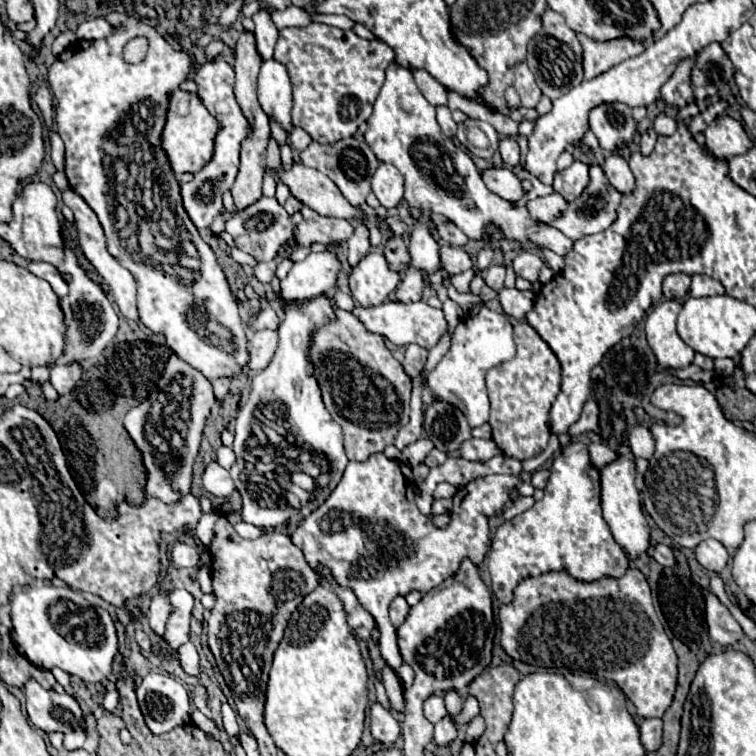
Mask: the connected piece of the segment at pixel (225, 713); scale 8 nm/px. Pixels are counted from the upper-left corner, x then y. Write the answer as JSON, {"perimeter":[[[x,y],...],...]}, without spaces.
{"perimeter":[[[222,703],[222,719],[224,719],[224,729],[230,735],[232,743],[238,743],[238,723],[236,723],[236,713],[232,711],[232,707],[228,703]]]}

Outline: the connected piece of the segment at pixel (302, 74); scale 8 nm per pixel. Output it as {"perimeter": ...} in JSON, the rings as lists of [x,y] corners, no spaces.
{"perimeter":[[[310,23],[300,29],[280,29],[274,59],[288,67],[294,89],[294,127],[308,131],[314,141],[336,143],[352,137],[370,117],[374,99],[384,83],[384,71],[394,59],[394,51],[378,39],[368,41],[360,39],[354,31]]]}

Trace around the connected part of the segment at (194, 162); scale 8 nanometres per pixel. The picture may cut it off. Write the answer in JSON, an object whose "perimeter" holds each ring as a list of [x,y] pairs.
{"perimeter":[[[180,89],[170,93],[166,123],[164,123],[160,139],[162,139],[162,149],[176,175],[198,173],[210,161],[212,151],[214,151],[216,133],[218,133],[218,121],[208,113],[208,109],[202,105],[196,93],[186,93]]]}

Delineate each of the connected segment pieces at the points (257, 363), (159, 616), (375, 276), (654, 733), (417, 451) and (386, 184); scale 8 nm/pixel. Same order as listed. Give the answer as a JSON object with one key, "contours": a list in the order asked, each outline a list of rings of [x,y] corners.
{"contours":[[[[264,329],[256,331],[250,339],[250,369],[266,369],[270,359],[274,357],[274,351],[278,347],[278,333]]],[[[156,593],[150,601],[150,609],[148,609],[148,623],[150,623],[150,629],[162,637],[164,635],[164,627],[166,627],[166,621],[170,617],[170,611],[174,611],[174,607],[170,607],[170,599],[168,599],[168,593]]],[[[378,249],[362,257],[350,273],[352,297],[362,307],[372,307],[386,301],[386,297],[396,291],[398,283],[400,275],[388,269],[388,263]]],[[[644,719],[640,725],[640,741],[646,751],[662,747],[662,719]]],[[[419,439],[402,450],[402,462],[411,467],[416,467],[424,461],[426,455],[428,455],[433,448],[434,444],[430,439]]],[[[380,163],[372,179],[372,191],[384,209],[394,209],[404,199],[404,177],[394,165]]]]}

